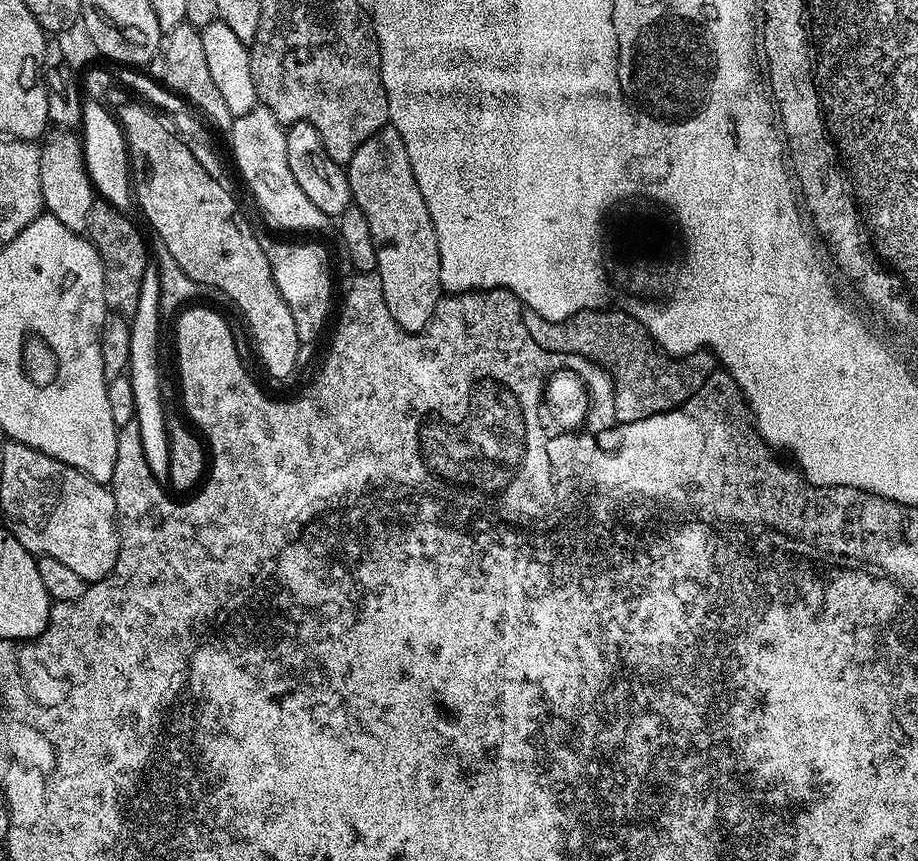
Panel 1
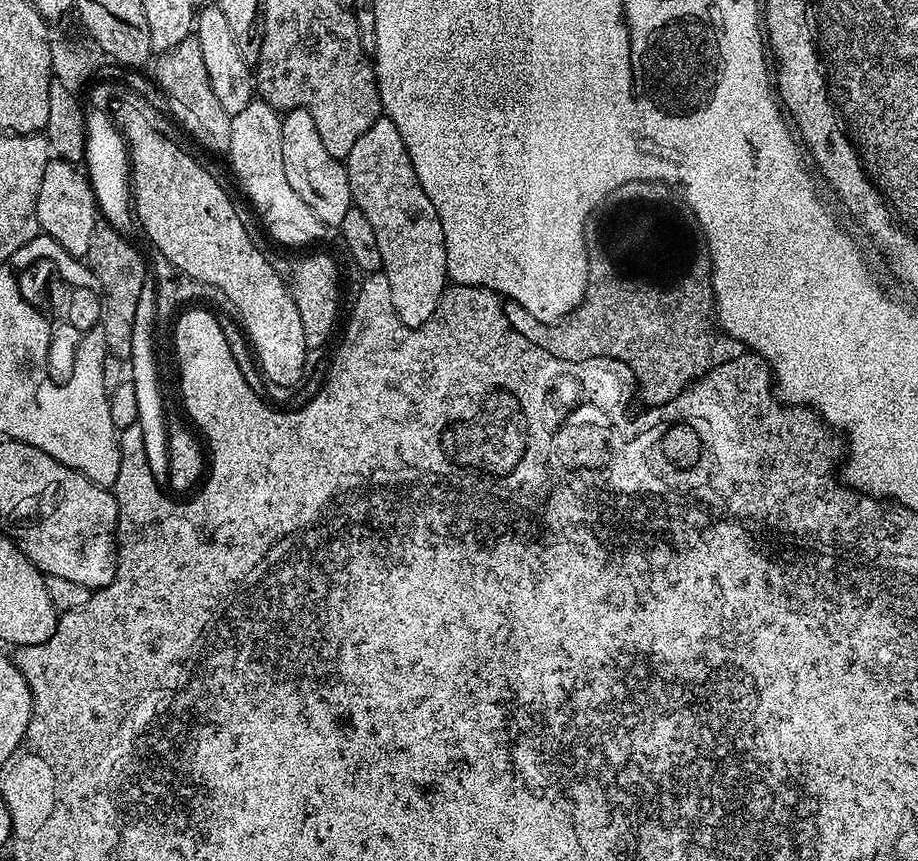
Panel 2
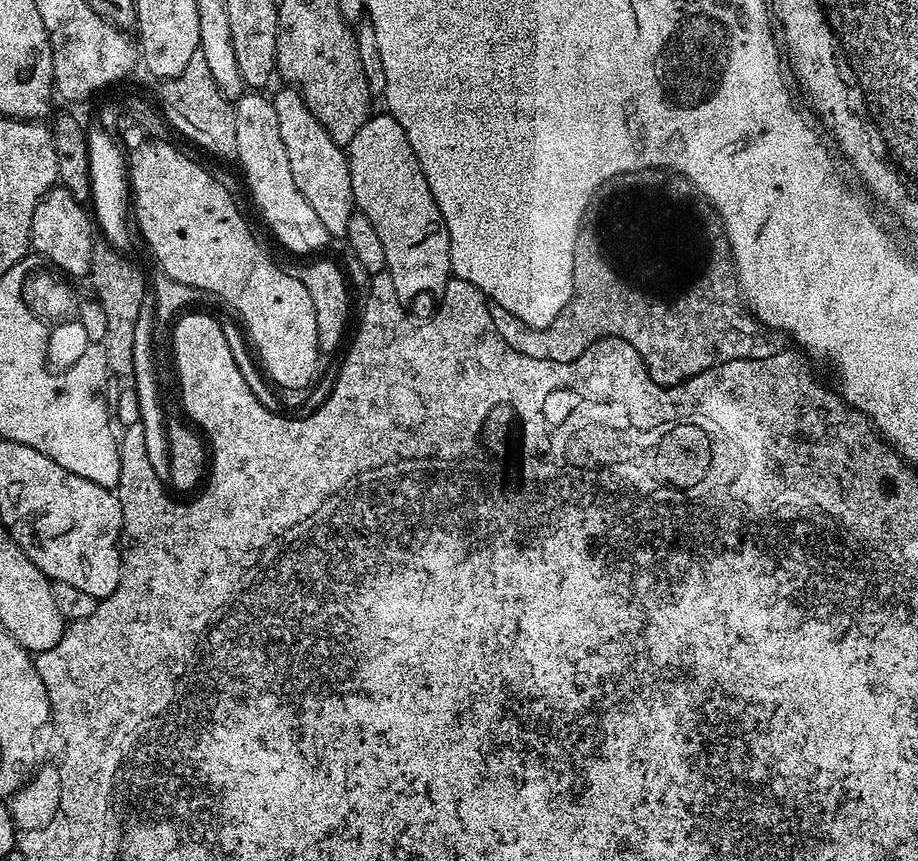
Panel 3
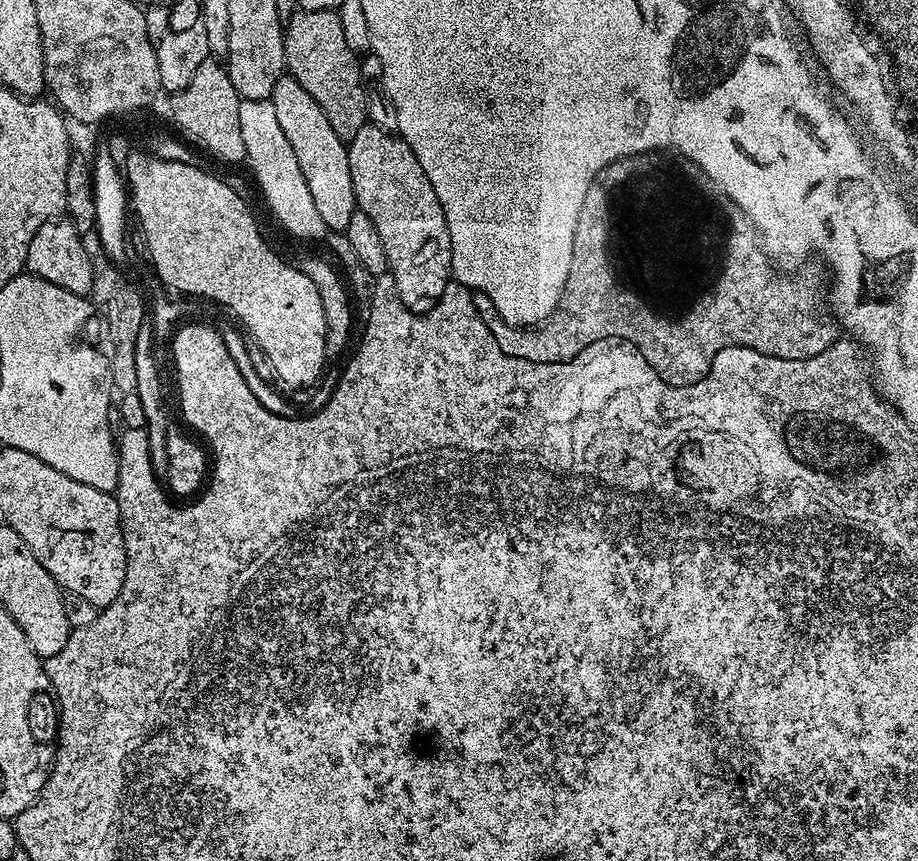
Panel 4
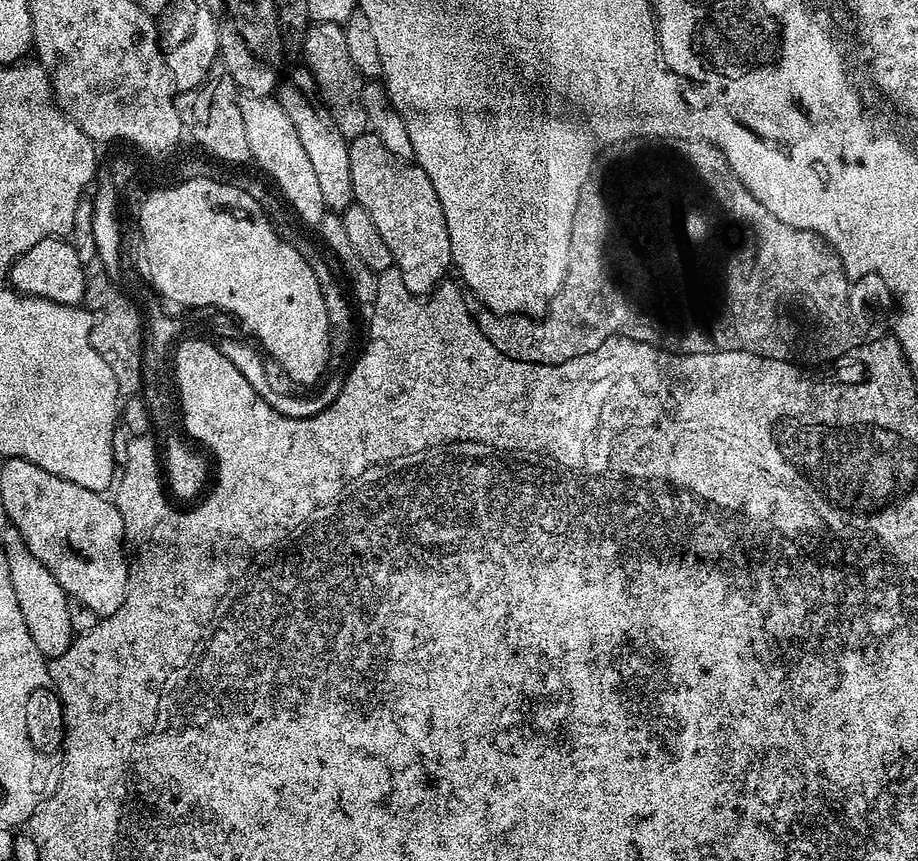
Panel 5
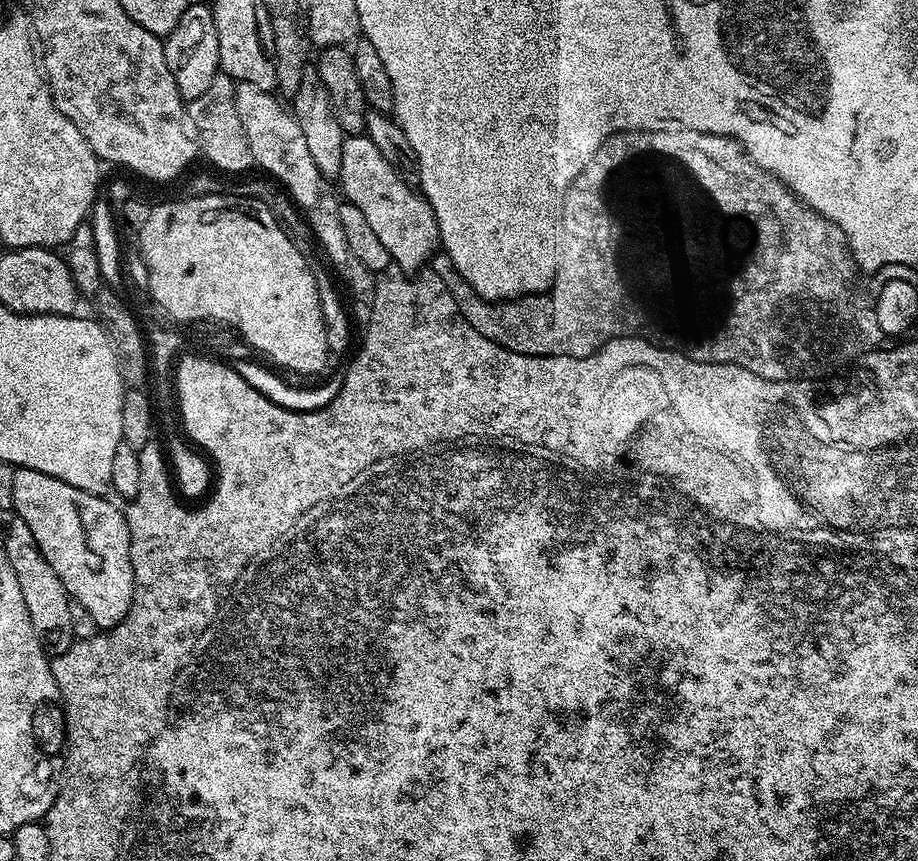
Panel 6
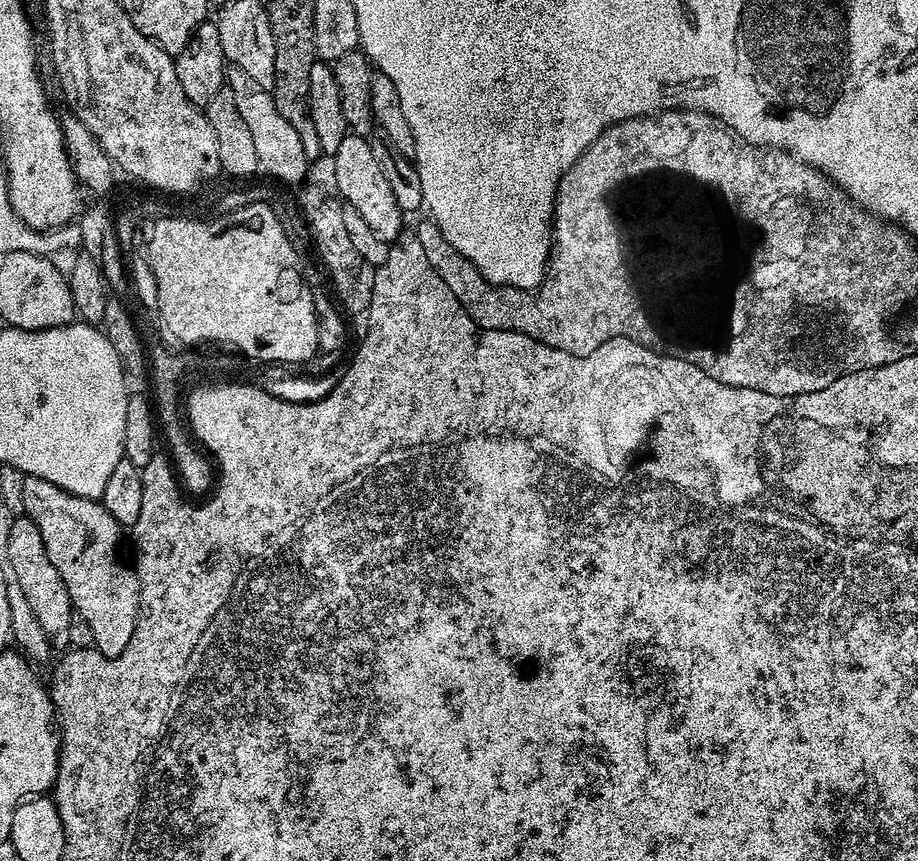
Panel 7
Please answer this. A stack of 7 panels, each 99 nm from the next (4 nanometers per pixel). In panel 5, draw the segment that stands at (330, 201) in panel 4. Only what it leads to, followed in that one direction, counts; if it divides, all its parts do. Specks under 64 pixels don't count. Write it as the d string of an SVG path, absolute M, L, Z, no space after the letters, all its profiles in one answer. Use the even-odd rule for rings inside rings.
M281 83L278 88L278 99L282 110L286 112L286 118L290 118L290 123L298 134L298 142L302 142L302 147L310 158L311 168L318 178L318 187L322 193L325 209L332 214L344 213L354 203L350 182L349 141L344 140L342 134L338 134L336 125L333 124L332 117L327 111L317 107L314 100L312 105L312 100L302 85Z

